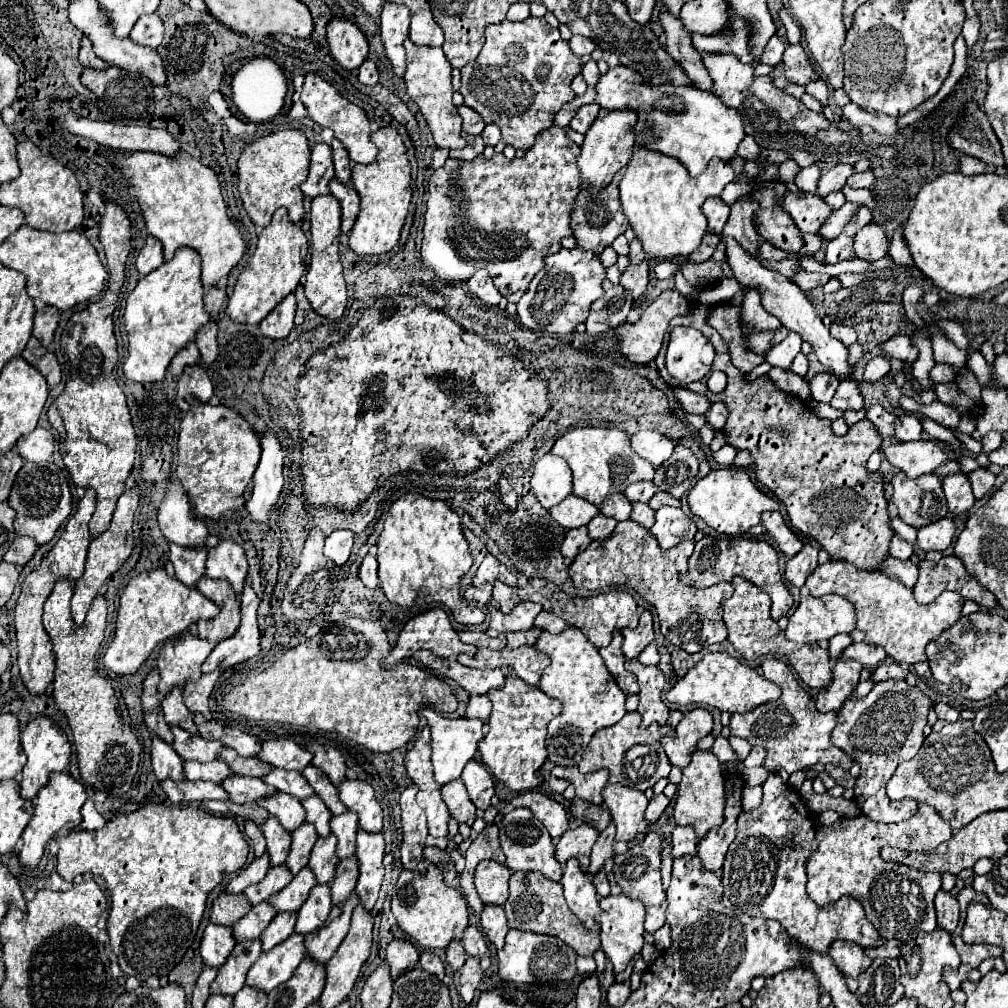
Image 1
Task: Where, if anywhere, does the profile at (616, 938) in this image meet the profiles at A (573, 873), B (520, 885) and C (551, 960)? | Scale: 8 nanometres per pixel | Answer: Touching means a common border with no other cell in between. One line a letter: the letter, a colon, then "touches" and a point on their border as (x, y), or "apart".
A: touches (599, 913)
B: touches (599, 939)
C: apart

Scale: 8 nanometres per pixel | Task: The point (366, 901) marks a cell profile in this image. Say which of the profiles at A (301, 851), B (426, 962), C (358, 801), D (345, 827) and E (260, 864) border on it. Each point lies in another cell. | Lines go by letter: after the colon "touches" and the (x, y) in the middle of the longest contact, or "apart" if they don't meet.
A: apart
B: apart
C: touches (369, 832)
D: touches (355, 841)
E: apart

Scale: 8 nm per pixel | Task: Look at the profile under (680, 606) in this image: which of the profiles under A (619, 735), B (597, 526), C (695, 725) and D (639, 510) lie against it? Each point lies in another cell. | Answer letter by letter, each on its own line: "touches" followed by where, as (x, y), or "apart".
A: apart
B: touches (608, 536)
C: apart
D: touches (639, 523)

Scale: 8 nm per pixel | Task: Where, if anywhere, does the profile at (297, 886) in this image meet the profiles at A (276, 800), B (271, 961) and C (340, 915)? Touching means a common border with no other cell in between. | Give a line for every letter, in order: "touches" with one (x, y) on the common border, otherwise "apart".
A: apart
B: apart
C: apart

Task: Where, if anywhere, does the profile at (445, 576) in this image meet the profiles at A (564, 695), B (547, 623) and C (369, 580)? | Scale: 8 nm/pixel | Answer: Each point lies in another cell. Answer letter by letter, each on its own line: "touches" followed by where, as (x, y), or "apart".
A: apart
B: apart
C: touches (377, 571)

